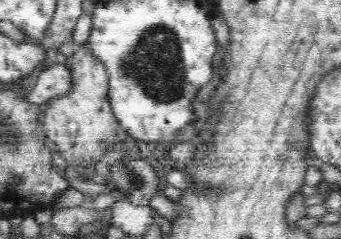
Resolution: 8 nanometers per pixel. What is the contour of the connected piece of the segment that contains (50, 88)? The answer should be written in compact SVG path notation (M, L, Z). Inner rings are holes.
M48 62L38 75L34 89L24 97L26 101L40 105L50 98L66 95L72 88L72 73L65 64Z

